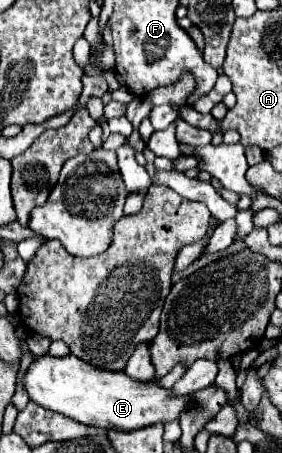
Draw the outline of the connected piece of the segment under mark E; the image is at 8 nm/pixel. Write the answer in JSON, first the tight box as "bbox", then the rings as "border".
{"bbox":[23,355,191,431],"border":[[[75,355],[37,357],[35,363],[25,371],[23,387],[29,393],[29,399],[45,409],[51,409],[85,425],[115,431],[133,431],[155,423],[169,423],[177,419],[181,411],[185,411],[191,403],[189,397],[169,397],[169,391],[159,387],[157,381],[139,383],[135,379],[129,379],[129,375],[125,375],[123,371],[103,371],[91,367]]]}

